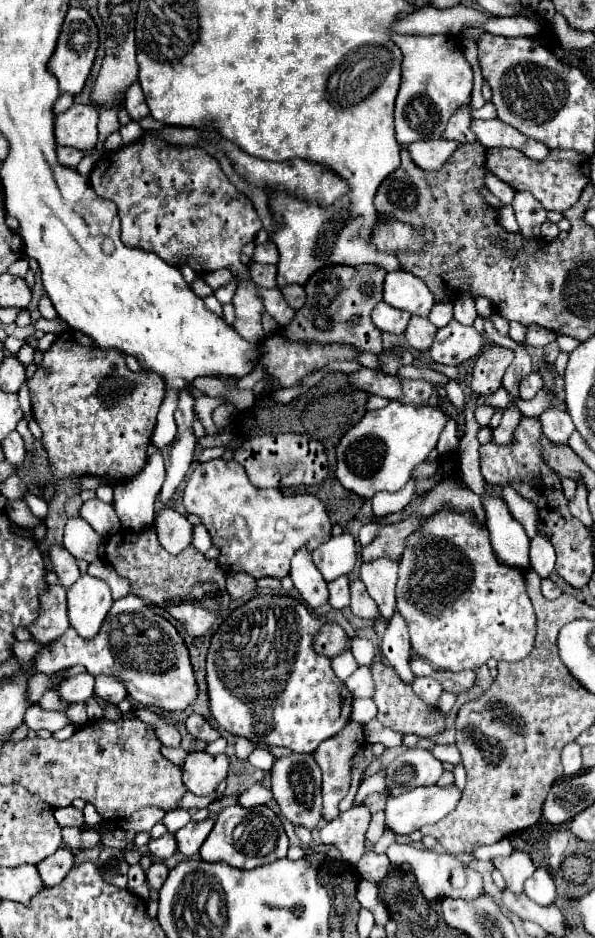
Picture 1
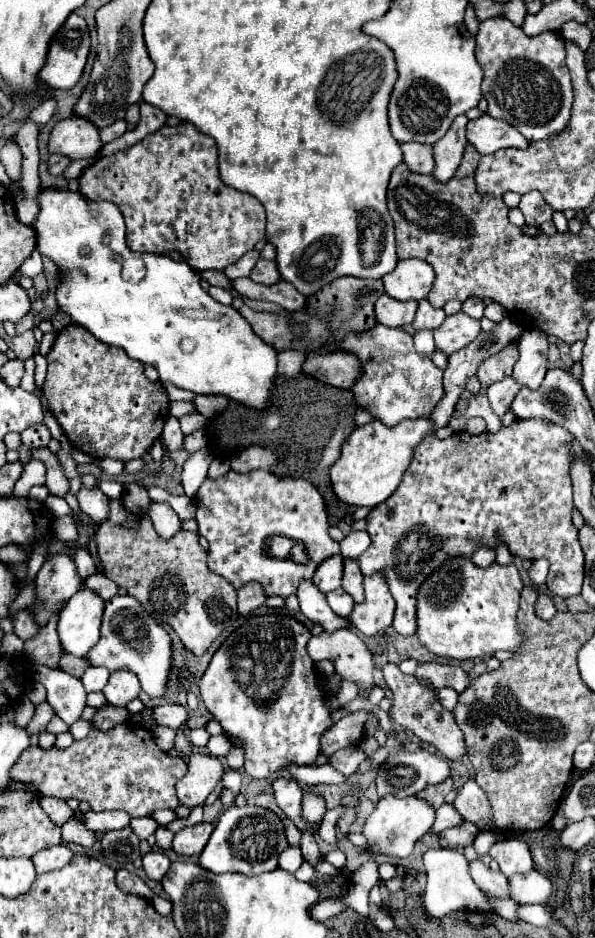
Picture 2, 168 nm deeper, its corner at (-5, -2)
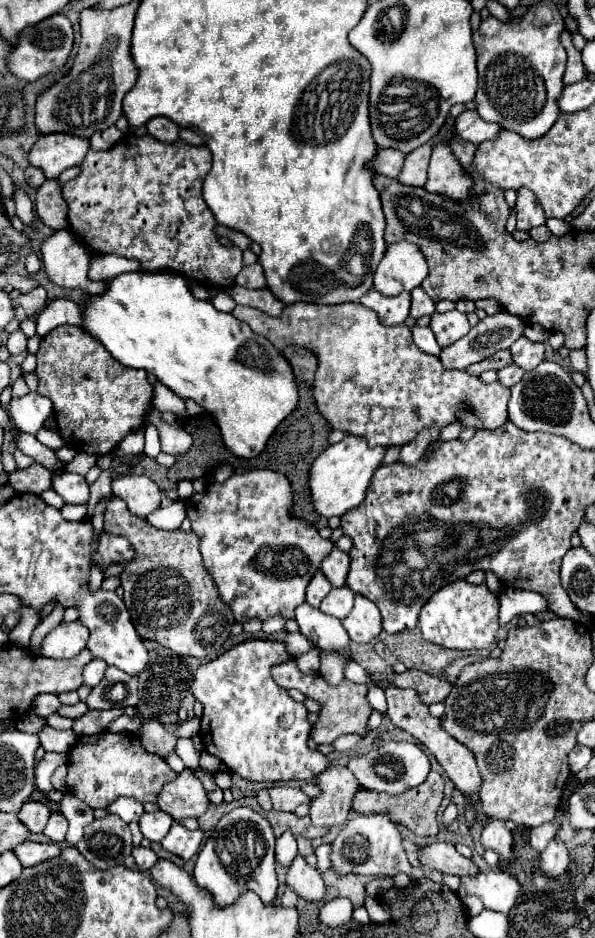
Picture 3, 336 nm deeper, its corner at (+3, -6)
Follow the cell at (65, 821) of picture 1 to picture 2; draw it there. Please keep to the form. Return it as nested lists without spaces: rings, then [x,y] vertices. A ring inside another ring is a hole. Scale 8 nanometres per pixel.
[[[40,795],[40,807],[52,819],[54,825],[64,825],[64,821],[74,817],[74,811],[66,805],[66,801],[56,799],[56,797],[44,797],[44,795]]]

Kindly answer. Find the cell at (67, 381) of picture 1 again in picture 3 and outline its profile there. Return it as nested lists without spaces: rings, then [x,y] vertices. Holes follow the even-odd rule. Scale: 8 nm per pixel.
[[[76,325],[56,327],[52,333],[48,333],[42,339],[36,359],[38,359],[36,375],[40,379],[38,393],[52,401],[56,429],[60,431],[60,435],[68,447],[76,449],[78,453],[102,457],[102,455],[112,453],[128,433],[138,431],[146,425],[146,417],[152,411],[152,399],[154,399],[152,385],[146,379],[146,371],[120,365],[104,349],[104,345],[100,341],[96,341],[92,335],[88,335],[80,327],[76,327]]]

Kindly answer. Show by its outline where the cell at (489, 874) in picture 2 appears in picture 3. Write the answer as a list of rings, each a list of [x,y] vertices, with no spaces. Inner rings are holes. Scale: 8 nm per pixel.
[[[430,843],[424,845],[420,851],[420,861],[426,867],[438,869],[442,873],[450,873],[450,875],[458,875],[458,877],[474,877],[478,873],[478,867],[472,859],[466,859],[462,855],[456,853],[452,843]]]

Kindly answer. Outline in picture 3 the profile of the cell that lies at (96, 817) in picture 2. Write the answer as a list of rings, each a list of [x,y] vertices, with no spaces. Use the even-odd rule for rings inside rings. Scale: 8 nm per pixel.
[[[66,793],[66,795],[64,795],[60,807],[62,807],[64,817],[66,817],[68,823],[70,823],[66,841],[68,841],[70,845],[76,845],[76,843],[80,841],[82,833],[84,833],[82,829],[86,829],[86,827],[94,821],[94,811],[92,811],[84,801],[78,801],[72,793]]]

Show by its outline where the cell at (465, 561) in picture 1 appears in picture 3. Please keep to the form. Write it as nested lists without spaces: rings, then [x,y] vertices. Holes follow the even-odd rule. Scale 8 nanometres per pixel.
[[[460,579],[442,587],[424,603],[418,625],[422,637],[434,645],[460,651],[478,651],[494,645],[500,631],[498,615],[500,615],[500,601],[484,583],[472,585],[466,579]]]

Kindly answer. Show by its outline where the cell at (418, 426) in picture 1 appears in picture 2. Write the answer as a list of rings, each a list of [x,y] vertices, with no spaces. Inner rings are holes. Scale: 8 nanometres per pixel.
[[[372,421],[364,427],[356,427],[352,435],[344,441],[340,459],[330,467],[330,483],[336,497],[346,505],[356,507],[376,507],[384,503],[400,483],[404,467],[412,461],[416,445],[432,433],[432,421],[402,421],[400,425],[388,429],[380,421]]]

